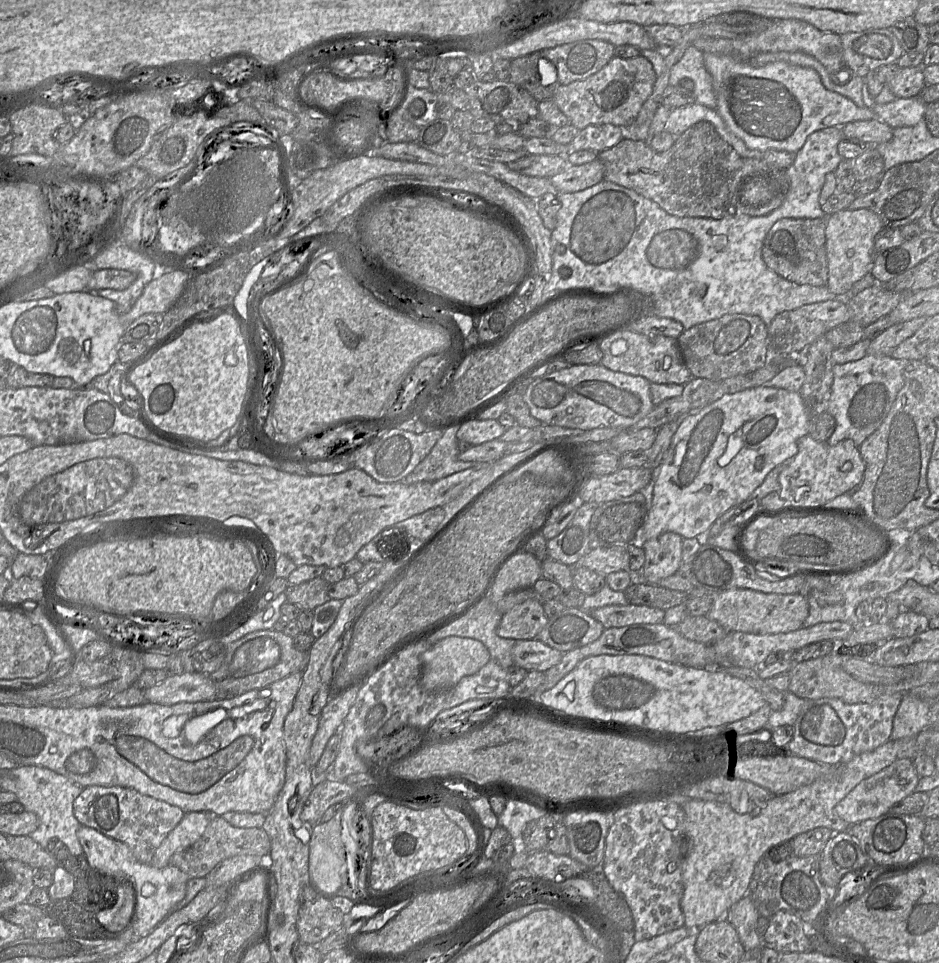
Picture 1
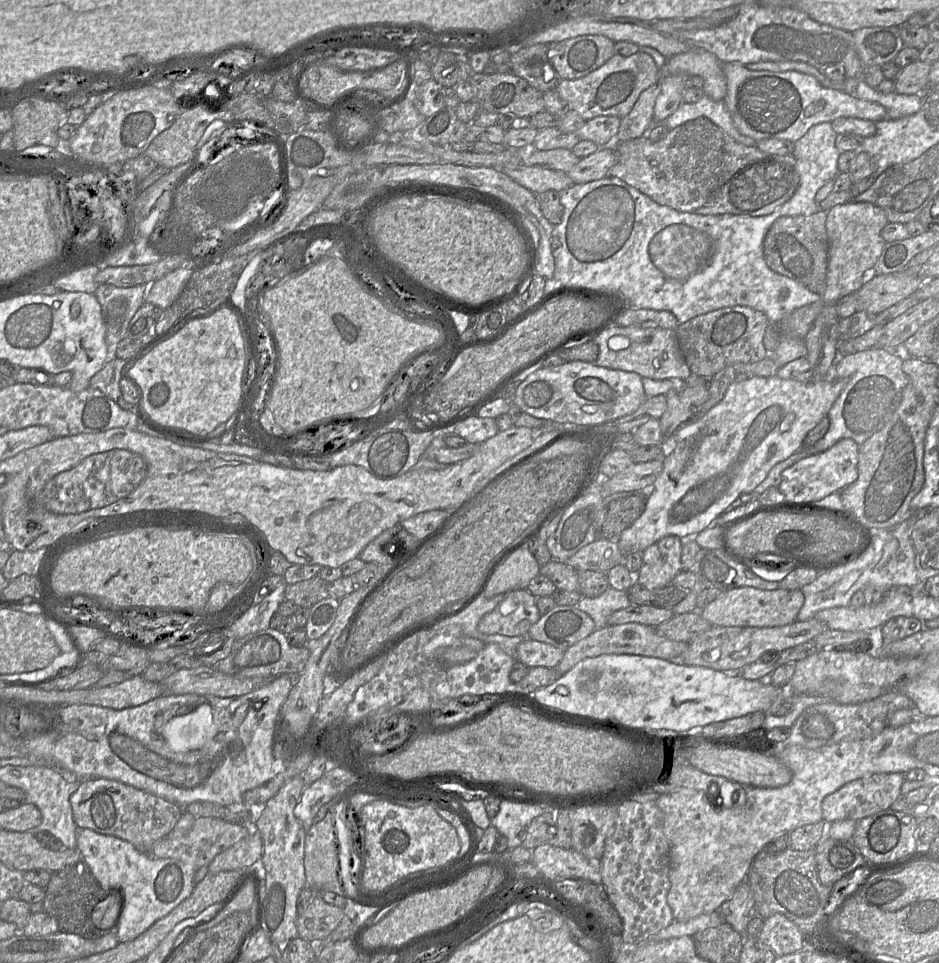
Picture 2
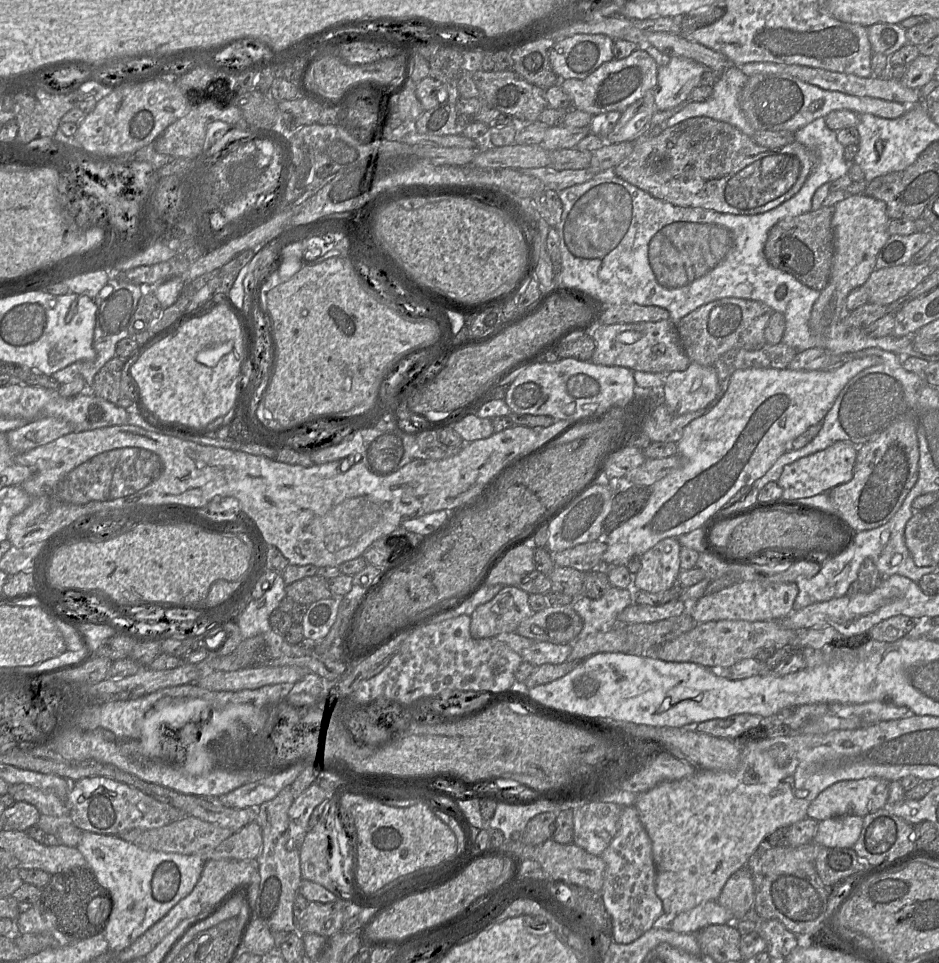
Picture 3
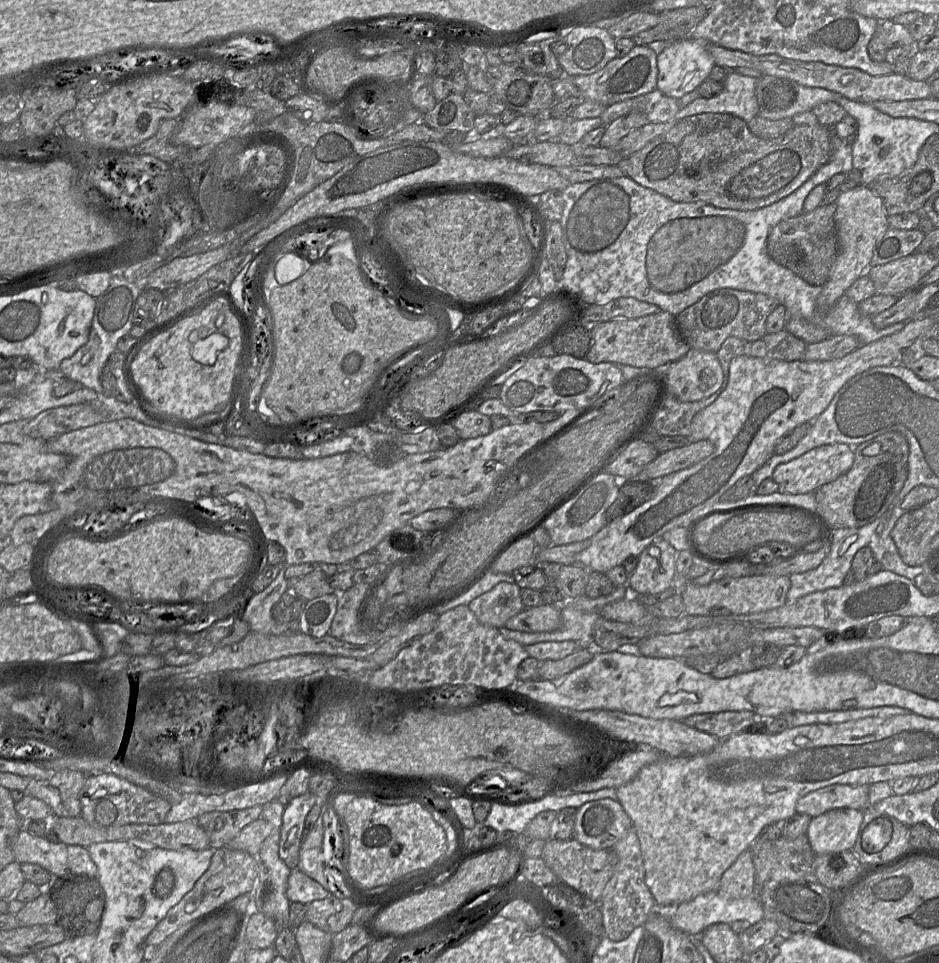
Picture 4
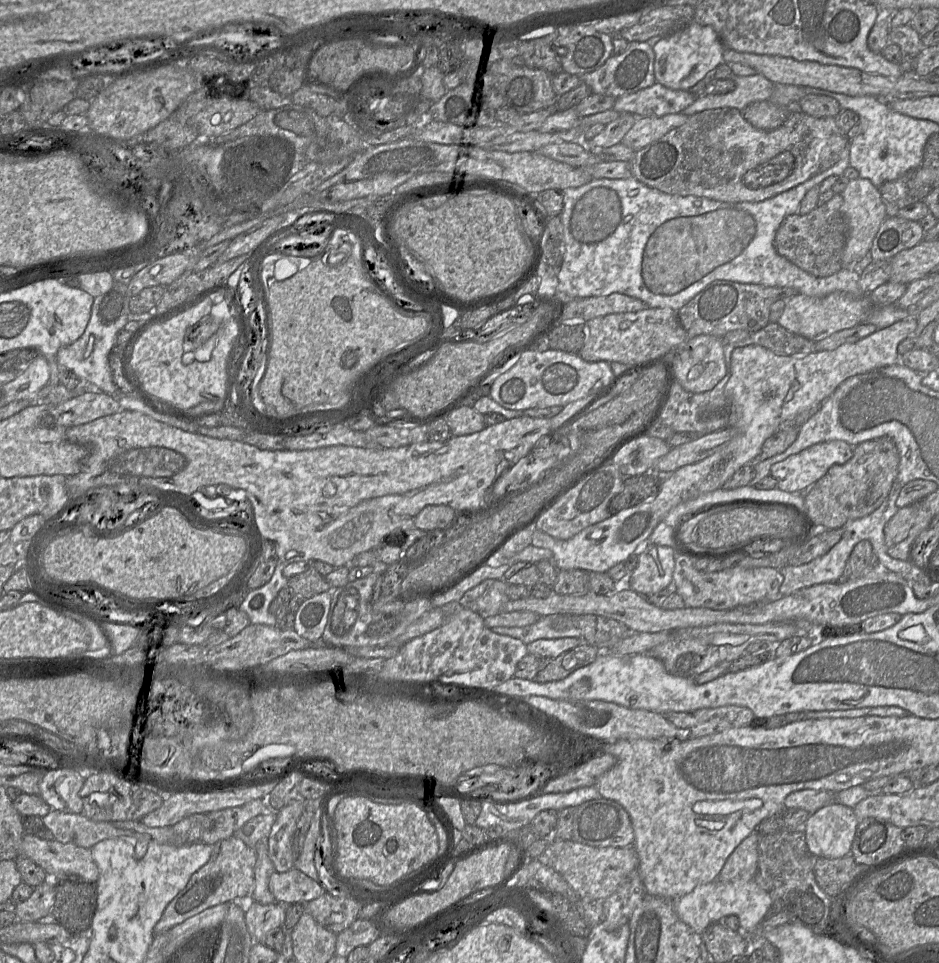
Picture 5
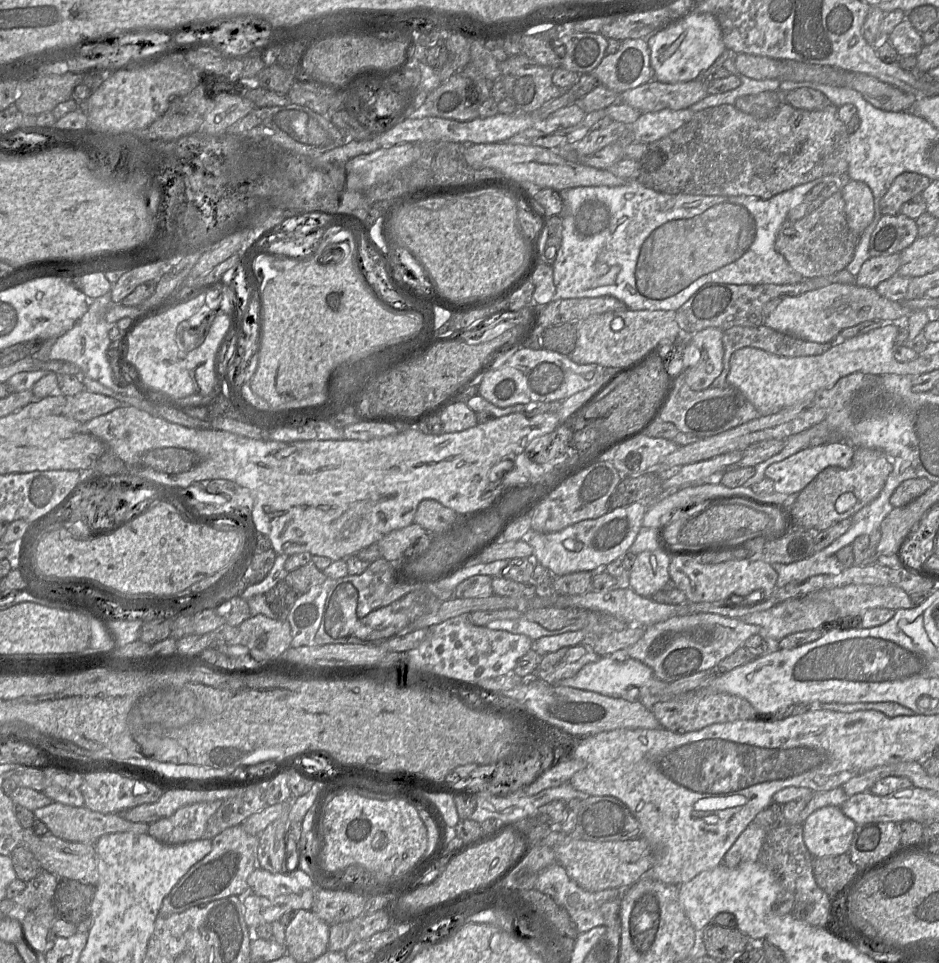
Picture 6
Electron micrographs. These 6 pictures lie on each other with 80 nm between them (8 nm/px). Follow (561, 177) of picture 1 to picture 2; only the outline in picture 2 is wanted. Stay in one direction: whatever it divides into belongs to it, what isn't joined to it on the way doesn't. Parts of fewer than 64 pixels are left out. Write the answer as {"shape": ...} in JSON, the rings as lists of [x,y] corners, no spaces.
{"shape":[[[602,146],[598,151],[580,158],[567,172],[574,184],[586,183],[604,178],[617,162],[617,154],[612,146]]]}

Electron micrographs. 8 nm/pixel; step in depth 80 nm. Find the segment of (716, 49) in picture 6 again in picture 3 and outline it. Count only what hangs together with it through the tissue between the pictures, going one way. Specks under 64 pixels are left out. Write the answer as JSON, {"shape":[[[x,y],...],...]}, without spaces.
{"shape":[[[670,57],[667,64],[658,67],[657,84],[654,88],[656,110],[670,110],[689,100],[689,95],[699,86],[706,69],[694,60]]]}

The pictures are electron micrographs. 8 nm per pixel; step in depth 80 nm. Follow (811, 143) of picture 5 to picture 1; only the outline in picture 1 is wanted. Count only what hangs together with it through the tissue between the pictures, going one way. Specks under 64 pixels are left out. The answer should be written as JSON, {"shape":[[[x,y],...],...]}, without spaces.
{"shape":[[[696,122],[675,137],[674,144],[665,152],[656,152],[647,141],[629,138],[623,138],[613,147],[599,152],[597,159],[604,165],[604,179],[634,190],[678,217],[722,219],[741,215],[764,216],[782,204],[789,189],[785,171],[761,160],[740,156],[711,123]]]}

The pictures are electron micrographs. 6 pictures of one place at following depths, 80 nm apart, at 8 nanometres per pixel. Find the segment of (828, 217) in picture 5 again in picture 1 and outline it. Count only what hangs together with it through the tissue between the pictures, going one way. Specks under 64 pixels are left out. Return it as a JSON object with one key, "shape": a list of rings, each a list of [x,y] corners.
{"shape":[[[827,216],[779,219],[764,239],[762,258],[765,264],[779,276],[796,284],[827,286],[826,226]]]}

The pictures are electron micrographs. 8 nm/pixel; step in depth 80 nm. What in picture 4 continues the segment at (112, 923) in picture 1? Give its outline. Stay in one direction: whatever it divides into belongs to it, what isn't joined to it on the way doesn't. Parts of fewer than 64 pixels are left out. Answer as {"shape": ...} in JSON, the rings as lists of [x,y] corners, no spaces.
{"shape":[[[53,877],[45,890],[53,901],[56,911],[56,923],[60,926],[67,938],[76,938],[90,934],[97,934],[101,925],[102,915],[105,910],[105,892],[96,877]]]}

